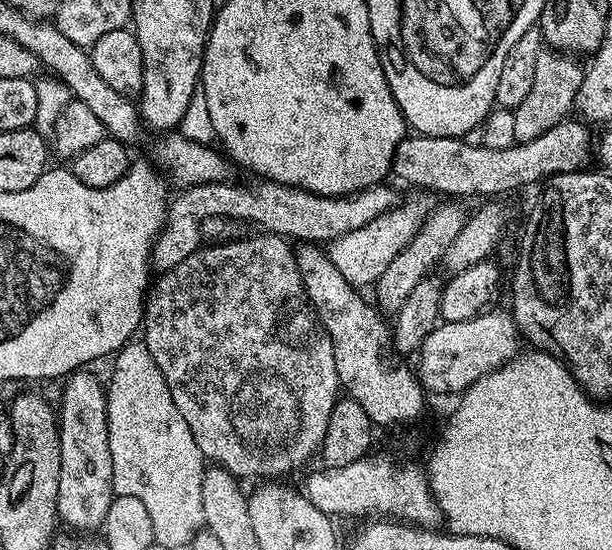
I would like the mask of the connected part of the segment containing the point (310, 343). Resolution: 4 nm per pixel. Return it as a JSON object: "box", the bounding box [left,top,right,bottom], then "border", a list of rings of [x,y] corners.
{"box":[144,233,340,481],"border":[[[266,233],[263,239],[254,239],[251,243],[214,243],[203,245],[194,251],[176,269],[161,272],[156,279],[158,291],[151,290],[144,304],[144,342],[148,353],[156,361],[164,381],[180,409],[180,417],[188,421],[192,437],[200,449],[203,460],[228,469],[240,481],[266,481],[273,477],[286,477],[289,471],[302,467],[310,458],[317,456],[322,442],[328,433],[328,419],[332,417],[334,404],[340,398],[340,384],[336,373],[336,353],[324,325],[319,321],[314,307],[308,301],[300,273],[294,261],[294,247],[286,241],[276,241],[275,236]]]}

